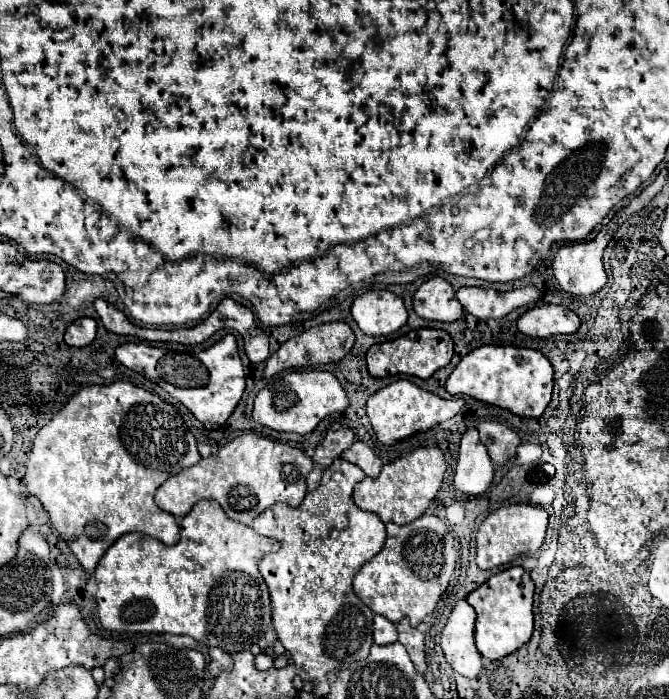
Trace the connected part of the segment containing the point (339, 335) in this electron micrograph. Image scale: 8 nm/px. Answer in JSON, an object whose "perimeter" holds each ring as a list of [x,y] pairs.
{"perimeter":[[[329,322],[329,324],[321,324],[315,326],[311,330],[305,330],[303,334],[289,338],[269,360],[265,366],[265,376],[275,376],[281,370],[287,368],[301,368],[301,366],[311,366],[311,364],[331,364],[331,362],[339,362],[353,346],[355,342],[355,334],[353,330],[345,324],[345,322]]]}

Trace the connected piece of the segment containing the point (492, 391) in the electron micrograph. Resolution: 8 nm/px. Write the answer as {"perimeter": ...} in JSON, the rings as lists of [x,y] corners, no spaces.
{"perimeter":[[[479,346],[461,358],[459,366],[449,374],[447,392],[451,396],[471,396],[475,400],[495,404],[517,416],[537,418],[551,400],[553,366],[539,350],[517,346]]]}

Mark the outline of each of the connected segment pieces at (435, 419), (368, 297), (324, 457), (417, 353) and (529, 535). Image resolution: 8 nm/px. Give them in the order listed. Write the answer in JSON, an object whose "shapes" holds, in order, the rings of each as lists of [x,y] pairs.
{"shapes":[[[[397,380],[397,382],[391,382],[389,386],[377,390],[373,396],[369,396],[367,416],[371,420],[371,426],[373,426],[379,442],[395,444],[397,440],[403,440],[415,432],[425,432],[425,430],[453,418],[463,408],[463,404],[465,404],[463,398],[445,400],[445,398],[439,398],[437,394],[431,394],[431,392],[419,388],[417,384],[413,384],[409,380]]],[[[371,290],[359,296],[351,306],[351,316],[369,336],[389,336],[407,322],[403,300],[387,290]]],[[[335,424],[327,430],[323,442],[315,448],[315,454],[313,454],[315,468],[307,476],[307,490],[315,490],[319,486],[325,468],[329,468],[331,462],[339,458],[353,444],[353,440],[355,440],[353,432],[341,424]]],[[[419,328],[395,340],[387,340],[383,344],[371,346],[367,352],[367,368],[369,368],[369,374],[375,378],[385,378],[385,376],[395,376],[395,374],[429,378],[439,368],[445,368],[451,362],[451,356],[453,356],[453,340],[449,338],[445,330]]],[[[507,504],[491,512],[477,530],[477,566],[481,570],[497,568],[521,554],[533,554],[545,540],[547,530],[547,512],[533,504]]]]}

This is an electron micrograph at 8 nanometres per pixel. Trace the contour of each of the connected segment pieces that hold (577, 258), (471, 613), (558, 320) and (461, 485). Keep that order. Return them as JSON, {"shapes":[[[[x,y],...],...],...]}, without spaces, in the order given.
{"shapes":[[[[607,226],[593,240],[565,244],[557,250],[557,254],[553,258],[553,274],[565,292],[569,292],[573,296],[583,296],[583,294],[593,294],[607,284],[607,272],[603,266],[603,250],[607,248],[611,236],[613,236],[613,228]]],[[[459,600],[443,628],[441,648],[453,670],[467,678],[477,678],[483,668],[473,632],[475,632],[475,610],[467,604],[467,600]]],[[[543,304],[519,316],[517,328],[533,338],[573,334],[579,330],[579,316],[561,304]]],[[[469,428],[461,438],[455,466],[455,488],[465,494],[479,496],[491,486],[493,476],[495,468],[485,444],[479,440],[477,428]]]]}

